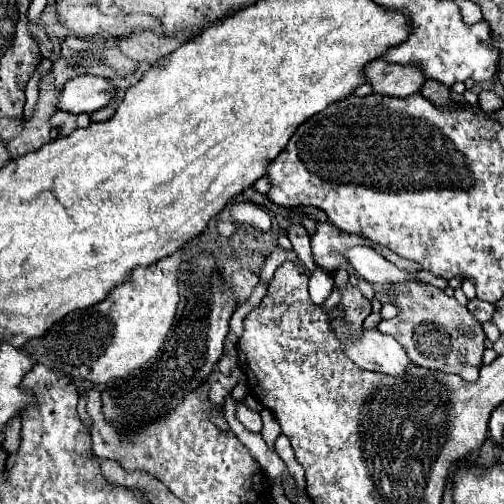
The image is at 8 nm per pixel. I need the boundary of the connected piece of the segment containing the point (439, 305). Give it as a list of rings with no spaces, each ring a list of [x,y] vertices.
[[[396,283],[394,287],[396,299],[392,299],[392,303],[400,305],[402,311],[398,317],[382,321],[378,329],[386,335],[392,335],[406,349],[412,363],[418,363],[426,369],[456,373],[464,381],[478,379],[486,335],[474,315],[470,315],[470,311],[454,297],[448,297],[444,291],[432,285]]]

